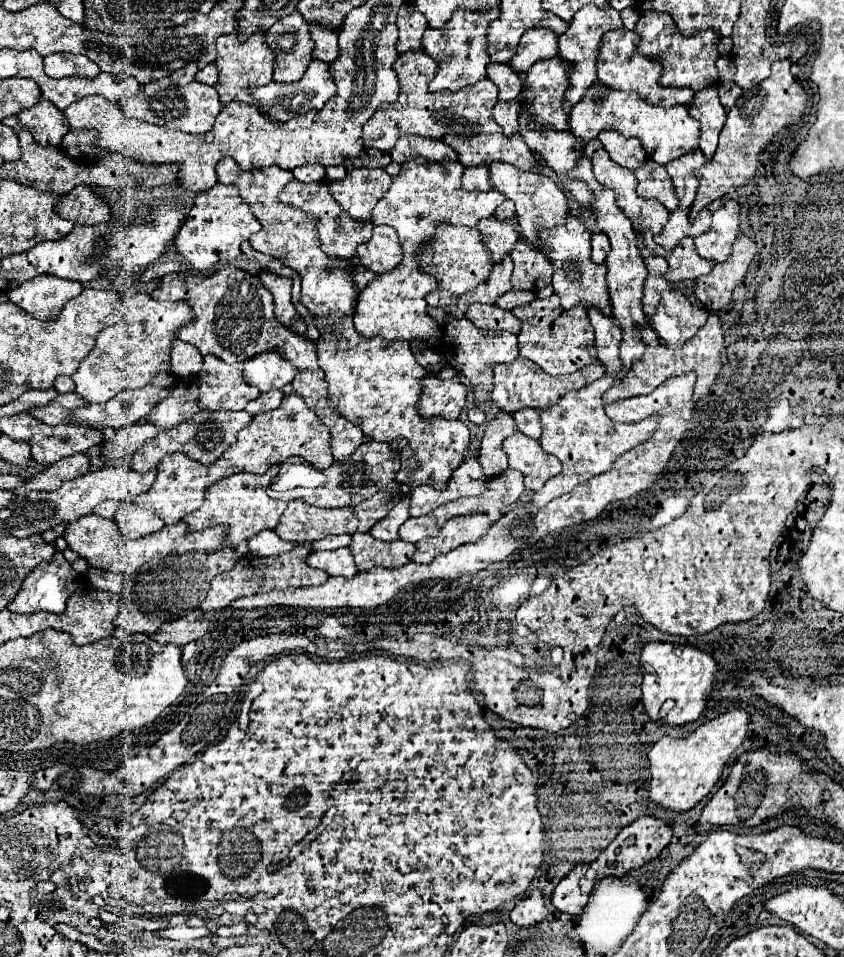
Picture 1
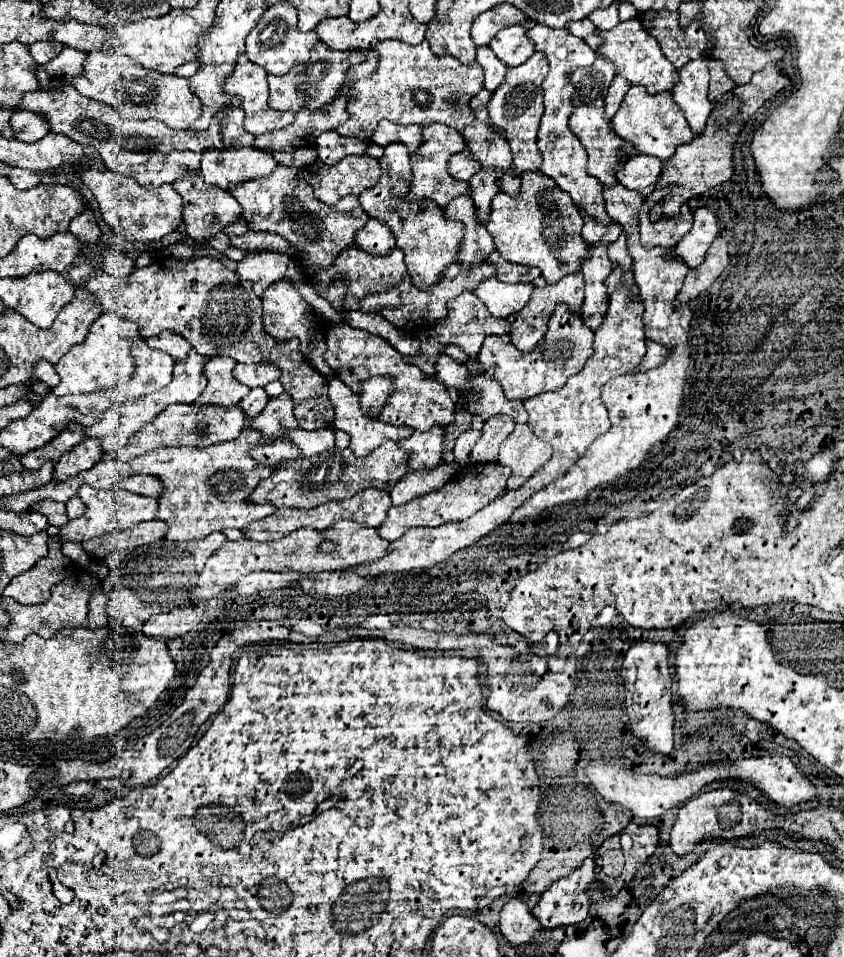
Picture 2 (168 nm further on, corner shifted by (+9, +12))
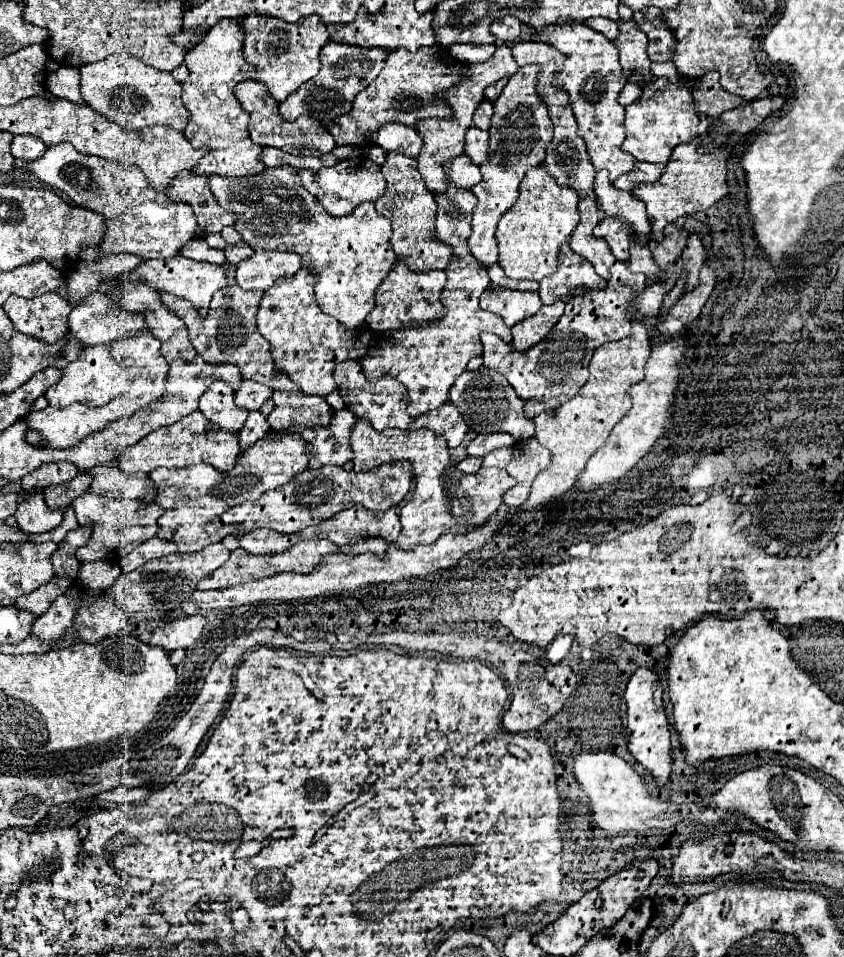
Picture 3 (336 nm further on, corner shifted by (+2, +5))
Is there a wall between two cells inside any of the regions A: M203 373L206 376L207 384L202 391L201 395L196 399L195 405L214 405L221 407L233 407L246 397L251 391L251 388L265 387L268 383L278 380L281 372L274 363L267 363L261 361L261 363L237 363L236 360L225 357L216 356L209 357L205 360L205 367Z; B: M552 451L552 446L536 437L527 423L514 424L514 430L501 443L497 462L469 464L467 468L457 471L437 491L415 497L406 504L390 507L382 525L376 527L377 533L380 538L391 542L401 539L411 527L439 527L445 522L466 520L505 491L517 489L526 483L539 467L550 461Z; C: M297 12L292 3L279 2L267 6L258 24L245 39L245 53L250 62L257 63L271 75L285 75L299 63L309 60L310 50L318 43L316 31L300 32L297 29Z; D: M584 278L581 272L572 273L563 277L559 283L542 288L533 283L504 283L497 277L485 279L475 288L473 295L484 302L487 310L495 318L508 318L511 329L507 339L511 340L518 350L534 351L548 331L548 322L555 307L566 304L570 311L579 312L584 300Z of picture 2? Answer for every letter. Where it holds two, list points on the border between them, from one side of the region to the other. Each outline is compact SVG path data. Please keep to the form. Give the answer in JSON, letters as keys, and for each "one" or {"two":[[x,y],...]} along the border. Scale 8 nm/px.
{"A":{"two":[[237,363],[233,367],[232,375],[243,384],[251,387]]},"B":{"two":[[496,462],[506,465],[510,470],[506,481],[507,489]]},"C":"one","D":{"two":[[535,287],[527,303],[508,318]]}}

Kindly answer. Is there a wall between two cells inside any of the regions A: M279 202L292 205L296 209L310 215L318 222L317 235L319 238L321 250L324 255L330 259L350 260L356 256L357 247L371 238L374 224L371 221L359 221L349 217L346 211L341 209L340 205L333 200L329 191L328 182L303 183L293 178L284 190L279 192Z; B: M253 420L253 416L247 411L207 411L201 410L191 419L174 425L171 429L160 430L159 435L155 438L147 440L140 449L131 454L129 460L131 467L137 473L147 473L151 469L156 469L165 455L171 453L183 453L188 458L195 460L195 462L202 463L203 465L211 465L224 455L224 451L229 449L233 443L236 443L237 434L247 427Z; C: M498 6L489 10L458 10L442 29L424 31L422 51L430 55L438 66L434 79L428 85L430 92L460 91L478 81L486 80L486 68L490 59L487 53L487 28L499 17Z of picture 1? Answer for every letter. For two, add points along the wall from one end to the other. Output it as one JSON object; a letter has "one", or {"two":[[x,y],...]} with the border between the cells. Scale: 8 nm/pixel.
{"A":"one","B":"one","C":"one"}

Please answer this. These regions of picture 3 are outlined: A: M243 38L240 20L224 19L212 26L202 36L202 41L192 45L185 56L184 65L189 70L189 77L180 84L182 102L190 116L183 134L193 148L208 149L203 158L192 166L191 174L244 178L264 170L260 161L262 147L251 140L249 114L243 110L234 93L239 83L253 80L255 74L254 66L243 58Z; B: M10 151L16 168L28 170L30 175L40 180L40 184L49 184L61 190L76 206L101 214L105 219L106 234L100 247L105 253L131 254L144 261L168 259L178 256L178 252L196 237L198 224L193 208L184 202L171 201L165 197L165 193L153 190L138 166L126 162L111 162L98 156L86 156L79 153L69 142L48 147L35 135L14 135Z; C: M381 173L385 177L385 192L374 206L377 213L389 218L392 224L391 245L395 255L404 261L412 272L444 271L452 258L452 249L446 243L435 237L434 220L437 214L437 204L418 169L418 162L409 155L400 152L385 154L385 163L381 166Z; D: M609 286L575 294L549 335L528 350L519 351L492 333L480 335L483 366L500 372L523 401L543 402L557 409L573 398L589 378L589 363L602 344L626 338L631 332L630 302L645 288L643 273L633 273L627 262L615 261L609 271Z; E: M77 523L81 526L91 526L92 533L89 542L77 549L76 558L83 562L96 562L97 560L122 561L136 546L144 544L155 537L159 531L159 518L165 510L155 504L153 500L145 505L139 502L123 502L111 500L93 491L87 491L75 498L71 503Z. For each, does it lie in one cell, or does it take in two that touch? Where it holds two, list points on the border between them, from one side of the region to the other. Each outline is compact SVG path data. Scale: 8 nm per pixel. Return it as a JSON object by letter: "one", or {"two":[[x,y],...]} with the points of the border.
{"A":"one","B":{"two":[[48,147],[34,160],[14,160]]},"C":"one","D":"one","E":"one"}

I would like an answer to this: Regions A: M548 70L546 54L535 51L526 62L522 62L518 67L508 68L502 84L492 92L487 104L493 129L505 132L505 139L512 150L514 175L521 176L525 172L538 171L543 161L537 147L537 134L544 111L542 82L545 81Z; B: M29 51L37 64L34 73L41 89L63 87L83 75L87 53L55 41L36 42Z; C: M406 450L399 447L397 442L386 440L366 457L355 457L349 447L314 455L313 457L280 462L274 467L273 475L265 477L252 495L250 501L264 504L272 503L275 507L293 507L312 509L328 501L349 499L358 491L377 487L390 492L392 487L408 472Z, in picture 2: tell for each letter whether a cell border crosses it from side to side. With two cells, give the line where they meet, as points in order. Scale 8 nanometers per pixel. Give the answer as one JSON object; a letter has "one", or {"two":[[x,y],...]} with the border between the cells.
{"A":"one","B":{"two":[[65,46],[53,58],[44,64],[37,65]]},"C":"one"}

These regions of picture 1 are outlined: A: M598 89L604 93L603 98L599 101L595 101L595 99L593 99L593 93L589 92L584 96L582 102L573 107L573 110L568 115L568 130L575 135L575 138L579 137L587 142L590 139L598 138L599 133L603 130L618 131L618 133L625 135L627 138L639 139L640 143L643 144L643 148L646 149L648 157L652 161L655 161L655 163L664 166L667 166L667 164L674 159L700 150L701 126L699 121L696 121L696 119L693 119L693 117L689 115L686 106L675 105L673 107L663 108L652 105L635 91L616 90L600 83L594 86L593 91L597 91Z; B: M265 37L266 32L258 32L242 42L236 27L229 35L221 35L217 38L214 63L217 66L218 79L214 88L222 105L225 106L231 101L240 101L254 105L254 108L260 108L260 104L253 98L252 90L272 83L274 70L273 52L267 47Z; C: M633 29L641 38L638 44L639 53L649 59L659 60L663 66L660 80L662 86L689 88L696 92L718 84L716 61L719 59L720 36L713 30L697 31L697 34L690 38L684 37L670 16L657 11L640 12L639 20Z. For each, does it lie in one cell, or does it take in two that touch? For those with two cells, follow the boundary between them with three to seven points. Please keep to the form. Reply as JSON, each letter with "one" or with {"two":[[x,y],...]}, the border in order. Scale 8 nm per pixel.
{"A":"one","B":"one","C":"one"}

